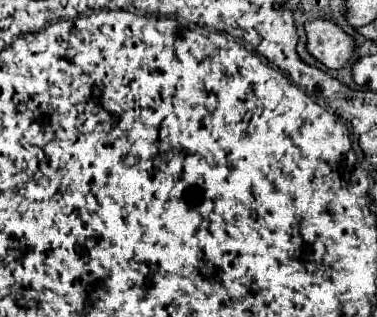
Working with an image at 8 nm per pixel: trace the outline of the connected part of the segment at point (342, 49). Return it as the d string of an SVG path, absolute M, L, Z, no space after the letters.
M316 18L306 22L306 50L330 70L342 68L354 50L354 40L340 30L332 20Z

